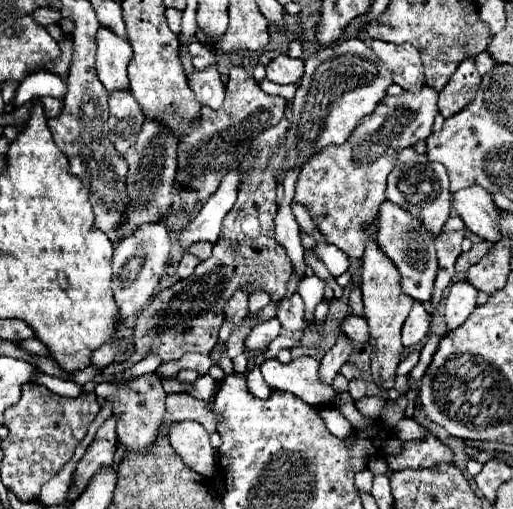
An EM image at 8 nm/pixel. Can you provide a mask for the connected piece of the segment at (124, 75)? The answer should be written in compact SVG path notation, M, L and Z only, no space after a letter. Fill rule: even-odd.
M100 27L96 33L96 73L108 91L128 89L128 59L132 57L132 47L126 39Z

